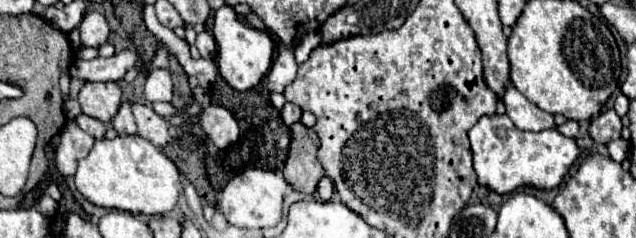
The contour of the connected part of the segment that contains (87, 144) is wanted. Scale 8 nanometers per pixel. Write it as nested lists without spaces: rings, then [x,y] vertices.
[[[67,123],[65,129],[61,131],[61,143],[55,153],[55,163],[59,173],[63,177],[75,175],[79,159],[83,159],[91,151],[95,141],[97,141],[95,137],[81,131],[75,123]]]

